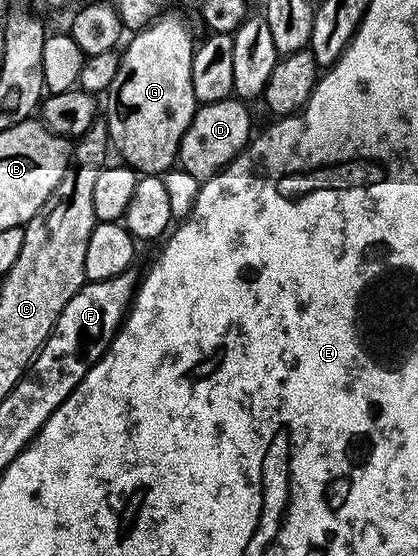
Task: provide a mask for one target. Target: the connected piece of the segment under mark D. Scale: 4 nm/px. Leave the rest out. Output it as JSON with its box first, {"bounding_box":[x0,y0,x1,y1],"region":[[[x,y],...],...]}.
{"bounding_box":[179,97,253,181],"region":[[[236,97],[197,106],[180,142],[179,169],[190,173],[191,177],[199,181],[212,179],[218,172],[223,171],[250,142],[253,131],[252,115],[248,112],[248,107],[247,102]]]}

